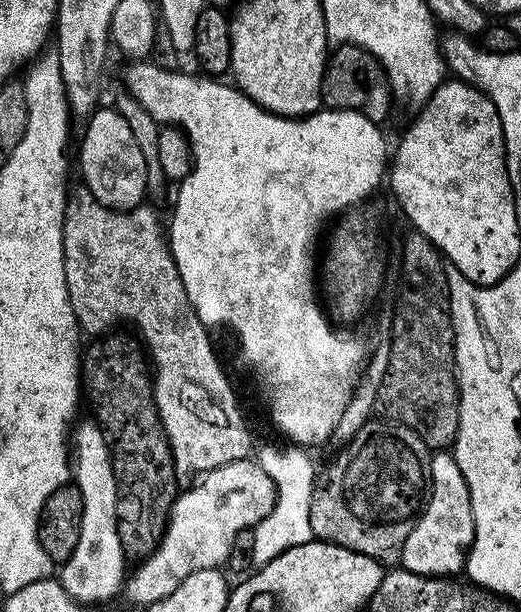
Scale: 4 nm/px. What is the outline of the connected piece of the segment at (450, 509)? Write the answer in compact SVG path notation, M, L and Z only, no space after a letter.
M438 450L430 457L430 500L422 516L416 522L408 542L404 542L401 567L407 572L415 572L431 578L450 578L463 571L466 554L474 541L472 522L472 502L468 498L468 482L460 474L460 466L453 454Z

